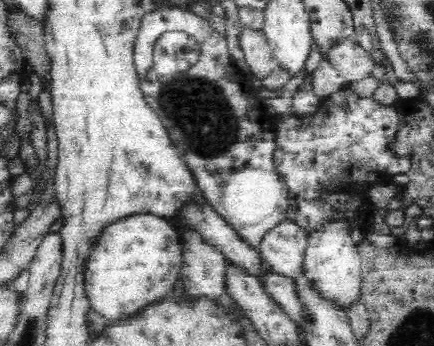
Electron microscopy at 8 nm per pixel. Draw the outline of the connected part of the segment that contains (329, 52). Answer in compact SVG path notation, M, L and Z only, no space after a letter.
M355 36L331 40L329 48L322 53L346 84L370 76L377 63L373 54L365 50Z

